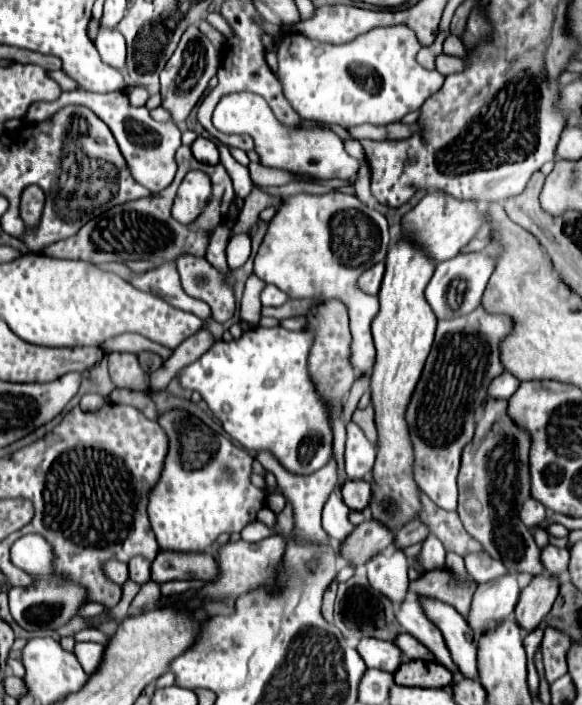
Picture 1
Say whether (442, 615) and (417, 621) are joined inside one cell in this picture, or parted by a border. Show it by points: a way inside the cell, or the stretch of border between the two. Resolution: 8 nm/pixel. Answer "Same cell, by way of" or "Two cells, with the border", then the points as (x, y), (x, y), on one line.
Two cells, with the border (419, 598), (425, 615), (431, 621), (434, 621), (434, 624), (441, 630), (447, 649), (451, 654), (451, 659), (457, 666), (458, 672), (464, 678)

